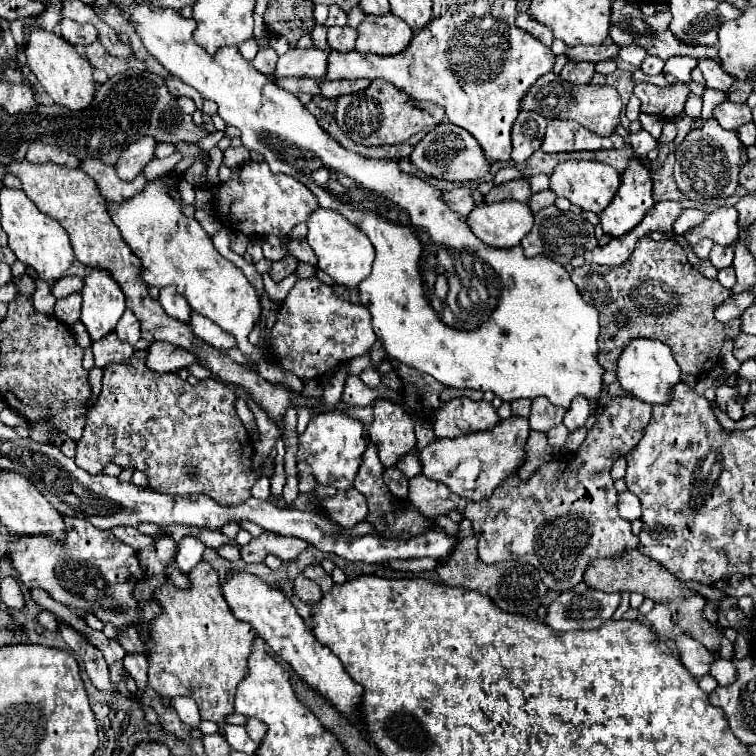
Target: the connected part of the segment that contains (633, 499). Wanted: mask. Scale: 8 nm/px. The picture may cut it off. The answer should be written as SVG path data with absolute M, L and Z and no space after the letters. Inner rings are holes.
M625 491L625 493L619 493L619 503L617 503L617 509L619 509L619 515L627 521L635 521L635 519L641 519L641 503L637 499L637 495L633 495L631 491Z

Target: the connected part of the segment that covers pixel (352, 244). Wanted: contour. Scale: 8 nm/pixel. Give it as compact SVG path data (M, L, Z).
M317 209L309 221L309 235L307 241L311 245L311 249L315 251L317 259L319 259L319 269L325 271L337 285L355 289L369 273L371 273L371 263L375 257L375 249L373 243L369 243L367 235L357 229L355 225L351 225L341 213L337 211L327 211L327 209Z

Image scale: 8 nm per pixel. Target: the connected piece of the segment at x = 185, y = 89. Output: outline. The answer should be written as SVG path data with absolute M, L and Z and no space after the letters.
M167 75L165 77L165 83L167 83L167 87L169 87L169 93L171 95L187 95L187 97L191 97L191 99L195 99L195 105L197 105L197 109L201 111L203 109L203 99L201 99L201 95L193 89L193 87L189 87L189 85L185 85L181 79L177 79L175 75Z

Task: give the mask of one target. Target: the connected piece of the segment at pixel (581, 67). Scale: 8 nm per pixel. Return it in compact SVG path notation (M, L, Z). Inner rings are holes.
M567 63L561 71L561 77L569 83L589 83L595 73L593 63Z

